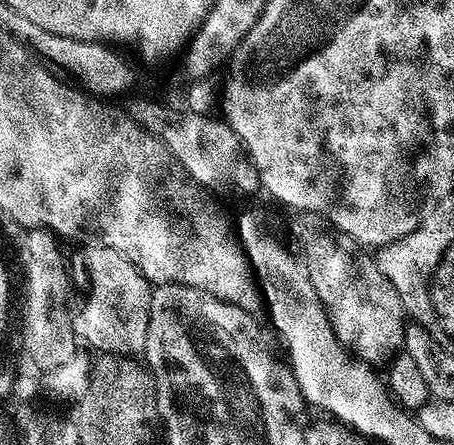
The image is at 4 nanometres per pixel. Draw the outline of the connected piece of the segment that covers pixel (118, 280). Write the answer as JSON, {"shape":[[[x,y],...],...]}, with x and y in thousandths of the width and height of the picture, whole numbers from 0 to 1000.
{"shape":[[[218,544],[205,551],[205,557],[194,557],[185,566],[185,602],[194,609],[198,656],[189,685],[178,692],[176,703],[159,710],[159,737],[183,771],[187,764],[205,782],[205,793],[306,802],[322,778],[322,742],[330,733],[330,670],[337,640],[328,638],[324,625],[308,613],[308,604],[295,598],[295,589],[278,580],[278,571],[260,571],[260,562]]]}

